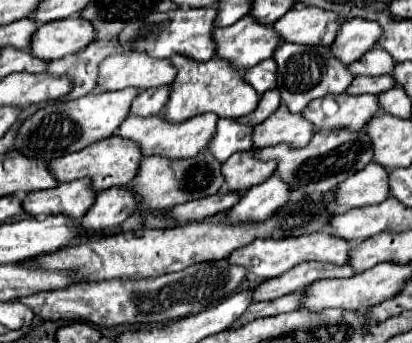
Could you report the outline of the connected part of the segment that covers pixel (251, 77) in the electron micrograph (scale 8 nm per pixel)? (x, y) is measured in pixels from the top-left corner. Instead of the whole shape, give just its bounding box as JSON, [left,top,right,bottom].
[243,59,277,95]

